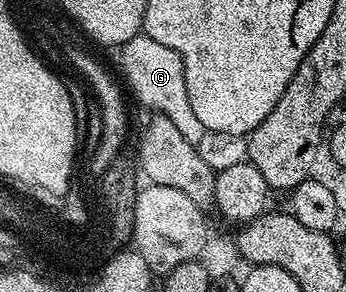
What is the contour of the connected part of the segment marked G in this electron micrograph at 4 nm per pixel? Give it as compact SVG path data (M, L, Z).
M139 34L127 43L120 45L121 72L133 91L133 96L150 113L171 118L171 122L187 138L187 142L195 145L202 143L201 136L206 135L205 128L195 118L195 110L191 110L191 98L187 98L187 82L183 70L183 58L171 46L163 46L163 42L155 42L155 38Z

